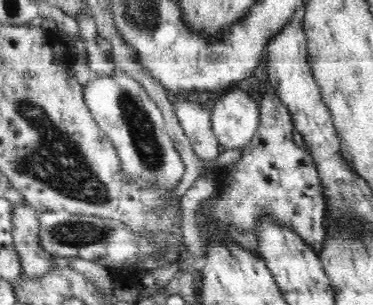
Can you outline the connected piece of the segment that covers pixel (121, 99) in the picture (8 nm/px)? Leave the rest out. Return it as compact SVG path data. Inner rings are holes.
M120 70L108 77L92 78L83 89L83 98L100 129L115 146L128 175L160 186L178 185L186 171L185 163L174 148L163 113L156 102L134 78Z

